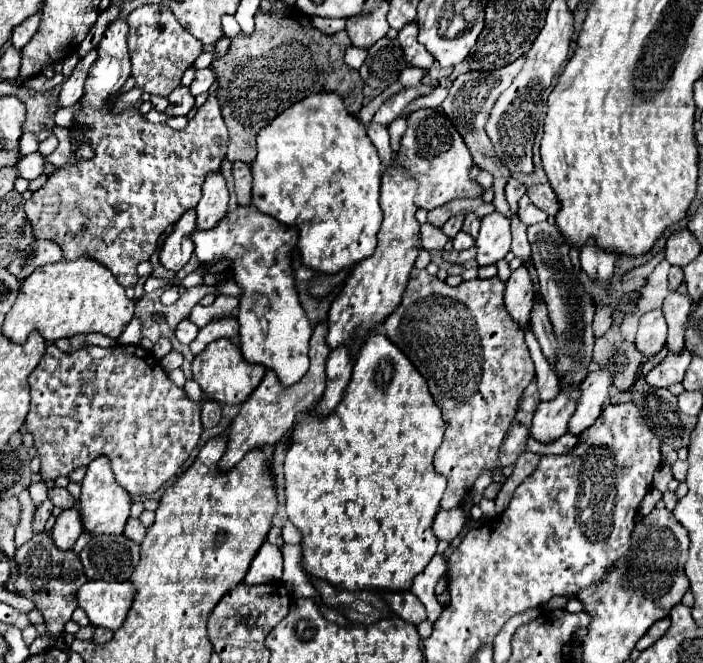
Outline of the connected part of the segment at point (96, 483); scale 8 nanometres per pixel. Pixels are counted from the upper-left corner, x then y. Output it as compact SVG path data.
M95 458L87 466L87 474L81 482L81 502L79 502L79 514L83 522L83 530L89 532L91 536L99 534L123 534L125 522L129 518L129 508L131 508L131 498L127 490L123 490L111 472L109 460L107 458Z

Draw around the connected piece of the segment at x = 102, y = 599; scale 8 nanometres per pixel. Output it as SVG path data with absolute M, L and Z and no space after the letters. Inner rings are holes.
M85 582L77 590L79 608L85 610L91 626L115 632L133 604L135 588L131 582Z

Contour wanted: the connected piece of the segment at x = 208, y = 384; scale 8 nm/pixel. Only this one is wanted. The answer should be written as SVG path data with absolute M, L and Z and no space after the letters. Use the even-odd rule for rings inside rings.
M229 338L211 342L193 360L193 380L201 386L203 396L221 404L243 404L249 398L249 394L259 386L263 376L265 376L265 368L247 364L245 358L241 356L239 346Z

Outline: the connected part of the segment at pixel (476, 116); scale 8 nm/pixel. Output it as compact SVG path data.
M525 56L519 58L519 60L515 60L513 64L509 64L509 66L505 66L505 68L493 70L493 72L467 72L467 74L457 76L457 80L453 82L453 86L449 88L447 98L445 98L443 104L441 104L443 112L453 120L453 126L459 130L459 134L463 136L467 148L471 150L473 162L475 162L479 168L483 168L483 170L487 170L487 172L493 174L493 178L495 178L495 182L493 182L493 188L495 188L493 206L495 206L495 210L497 210L499 214L505 214L505 216L509 216L509 212L511 212L511 210L509 210L509 204L507 204L507 200L505 200L505 194L503 194L503 188L505 188L505 184L507 184L509 172L507 172L507 168L499 162L499 158L495 156L495 150L493 150L493 146L491 146L491 142L489 142L489 138L487 138L487 134L485 134L485 122L487 122L487 116L489 116L489 112L491 112L491 108L493 108L497 96L499 96L503 90L507 90L507 86L511 86L513 78L515 78L517 72L521 70L523 60L525 60Z

